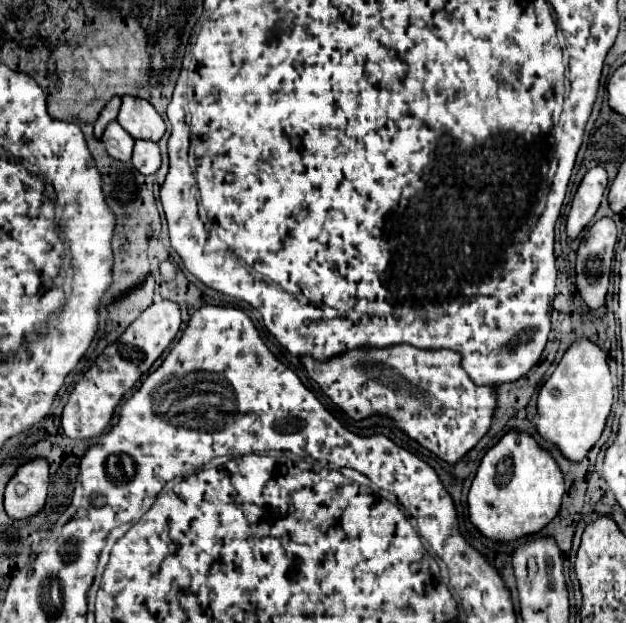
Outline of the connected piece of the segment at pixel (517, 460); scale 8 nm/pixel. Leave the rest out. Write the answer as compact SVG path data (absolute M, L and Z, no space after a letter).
M505 433L481 459L469 491L469 519L485 535L511 541L543 529L559 511L565 493L563 473L555 457L529 433Z

